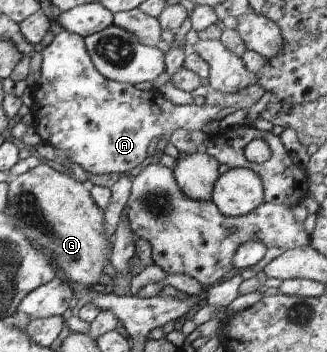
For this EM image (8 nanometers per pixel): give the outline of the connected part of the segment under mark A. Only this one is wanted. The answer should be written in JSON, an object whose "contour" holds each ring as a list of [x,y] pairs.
{"contour":[[[63,30],[59,35],[57,35],[50,45],[41,51],[41,54],[42,64],[41,76],[37,83],[38,91],[36,91],[35,99],[30,105],[33,115],[33,125],[37,133],[40,135],[43,143],[52,145],[54,148],[60,148],[61,150],[64,150],[67,153],[67,158],[70,158],[70,161],[78,163],[78,165],[81,165],[83,169],[90,174],[124,174],[124,171],[128,171],[128,169],[134,169],[134,167],[138,167],[138,165],[144,161],[144,157],[146,157],[146,153],[148,153],[148,147],[152,145],[152,141],[154,141],[154,139],[164,136],[166,132],[172,133],[177,129],[201,130],[206,124],[214,125],[216,123],[215,117],[222,109],[219,105],[211,106],[206,102],[204,102],[204,104],[201,106],[194,103],[186,106],[177,106],[170,103],[170,100],[166,101],[162,93],[160,95],[156,95],[156,93],[154,93],[152,90],[149,90],[148,93],[146,93],[146,91],[138,91],[136,87],[132,87],[132,84],[123,84],[122,82],[115,82],[111,78],[104,77],[103,74],[101,74],[99,70],[95,68],[95,64],[91,60],[90,53],[88,53],[88,49],[86,48],[85,39],[80,34],[69,32],[68,30]]]}

